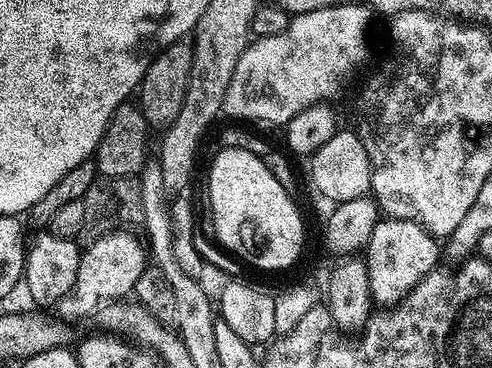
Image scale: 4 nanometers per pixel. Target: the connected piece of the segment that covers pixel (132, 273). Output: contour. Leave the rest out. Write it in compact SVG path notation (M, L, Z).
M108 232L95 239L89 250L85 249L80 255L78 264L78 280L74 280L74 288L58 304L59 317L84 318L96 309L107 307L113 302L127 299L135 291L138 276L146 269L146 246L132 234Z

